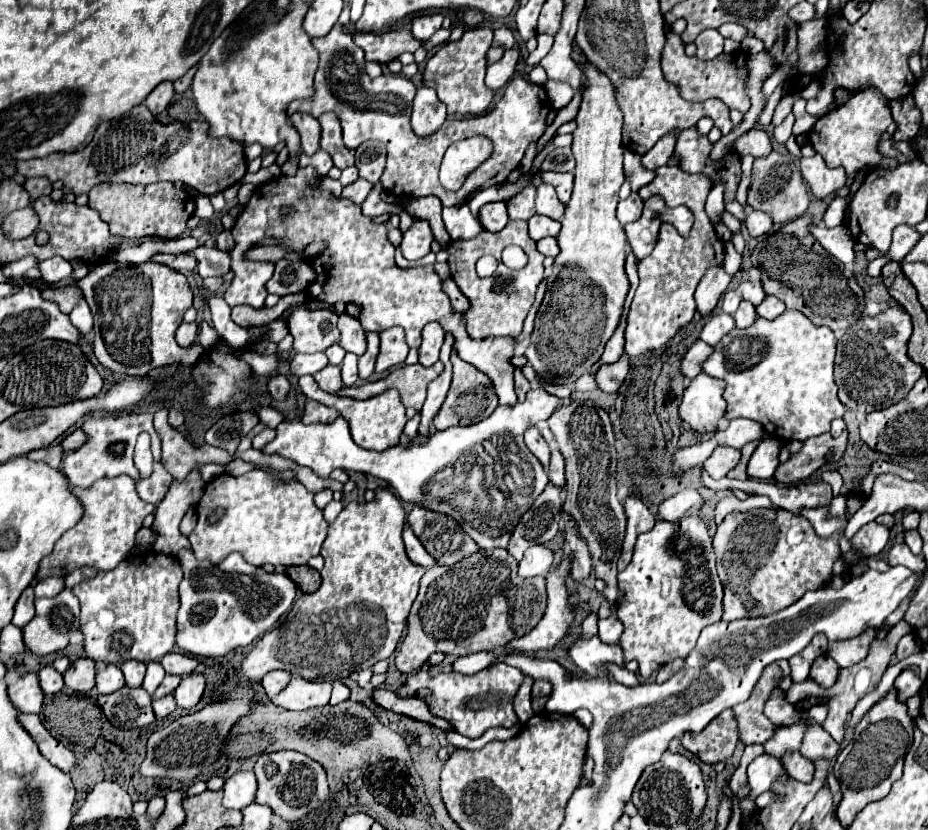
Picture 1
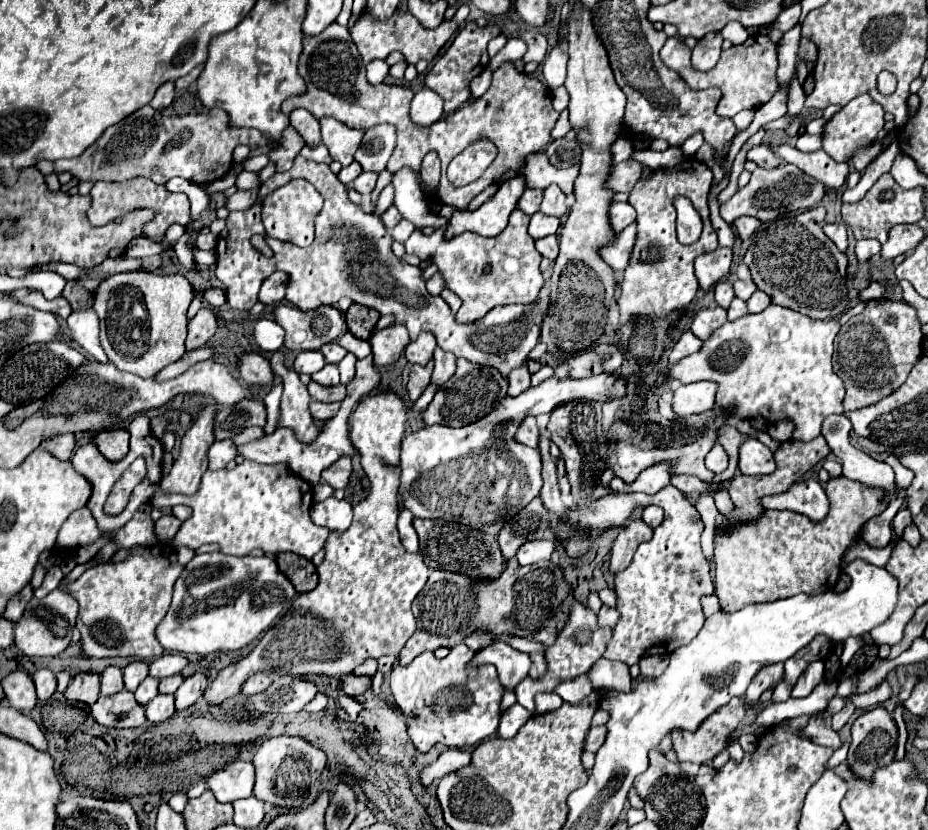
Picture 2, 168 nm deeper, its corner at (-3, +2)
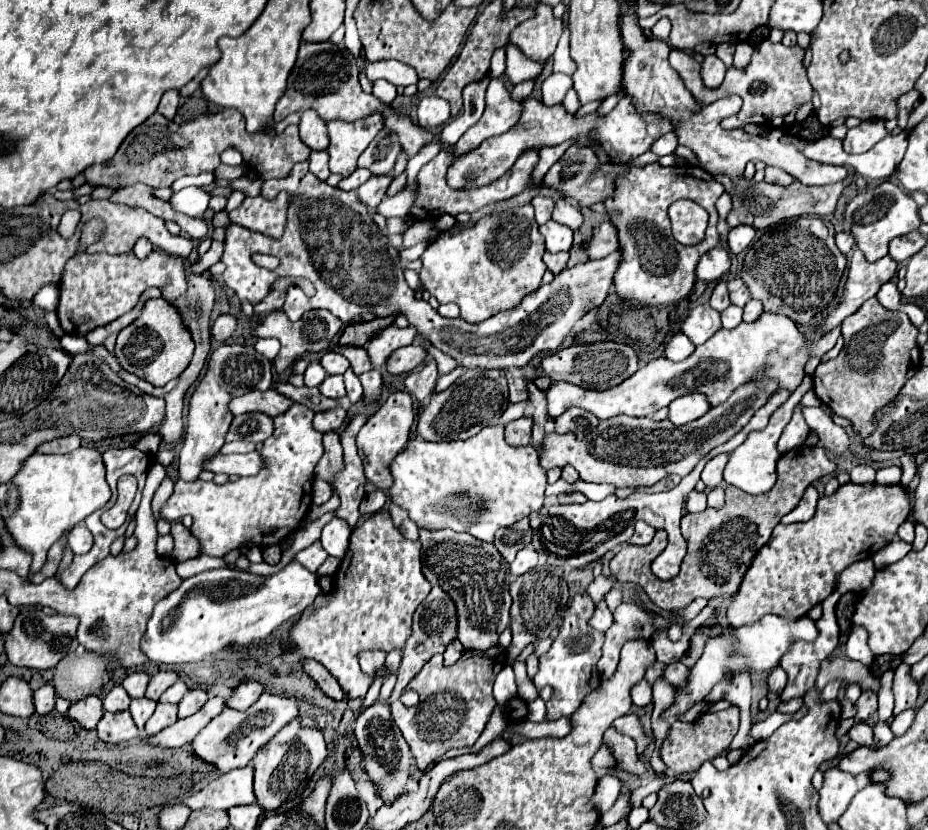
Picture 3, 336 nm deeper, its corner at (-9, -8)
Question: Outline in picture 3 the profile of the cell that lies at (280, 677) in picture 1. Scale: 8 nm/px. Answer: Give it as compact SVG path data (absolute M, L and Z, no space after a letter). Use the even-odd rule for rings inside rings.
M249 681L249 683L241 683L235 691L235 695L231 699L227 699L227 707L231 709L239 709L239 711L247 711L247 707L251 707L263 693L263 685L257 681Z

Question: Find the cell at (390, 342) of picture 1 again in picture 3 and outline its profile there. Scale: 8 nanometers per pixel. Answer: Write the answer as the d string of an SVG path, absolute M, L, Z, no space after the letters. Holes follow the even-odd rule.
M389 325L379 335L375 335L371 345L367 345L367 353L369 353L369 359L371 359L373 367L375 369L383 369L387 365L389 355L393 351L397 351L399 347L411 345L415 335L417 335L417 331L413 331L413 327L399 329L395 325Z

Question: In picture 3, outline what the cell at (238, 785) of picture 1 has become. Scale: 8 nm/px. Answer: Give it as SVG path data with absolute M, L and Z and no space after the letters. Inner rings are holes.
M241 767L225 773L223 777L211 781L201 791L183 797L185 805L191 809L231 809L237 805L253 805L255 793L253 793L253 767Z

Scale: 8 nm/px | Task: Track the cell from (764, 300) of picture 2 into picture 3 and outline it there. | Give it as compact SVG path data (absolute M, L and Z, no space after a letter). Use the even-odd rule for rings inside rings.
M751 299L751 301L749 301L747 305L745 305L745 313L743 313L743 321L745 321L745 323L757 321L761 313L763 313L763 305L761 305L761 301L757 301L757 299Z

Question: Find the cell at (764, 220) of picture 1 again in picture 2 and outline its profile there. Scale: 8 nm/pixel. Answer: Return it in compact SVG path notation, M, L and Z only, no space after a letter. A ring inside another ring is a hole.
M739 217L739 219L733 223L733 227L735 227L735 231L737 231L737 235L739 235L741 239L749 239L759 225L761 225L761 221L755 219L755 217Z

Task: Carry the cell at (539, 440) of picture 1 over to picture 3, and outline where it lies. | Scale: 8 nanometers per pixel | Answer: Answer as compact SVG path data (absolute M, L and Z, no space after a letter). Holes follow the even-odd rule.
M521 417L517 421L507 423L507 427L505 427L507 443L513 447L531 445L531 427L533 427L533 419L529 419L529 417Z

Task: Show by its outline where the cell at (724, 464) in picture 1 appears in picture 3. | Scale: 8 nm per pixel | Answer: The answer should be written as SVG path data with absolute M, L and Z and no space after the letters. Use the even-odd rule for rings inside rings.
M721 453L721 455L707 461L707 465L705 465L703 473L701 473L701 481L707 485L707 489L719 487L723 483L723 469L727 465L727 459L729 459L729 455Z

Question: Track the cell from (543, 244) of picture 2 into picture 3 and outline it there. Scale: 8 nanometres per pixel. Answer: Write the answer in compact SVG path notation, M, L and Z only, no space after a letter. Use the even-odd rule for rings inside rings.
M545 251L545 255L543 255L543 261L545 261L547 269L549 269L553 275L557 275L557 271L563 269L563 265L567 263L567 259L569 259L569 253L565 253L565 251L559 251L559 253L549 253L549 251Z

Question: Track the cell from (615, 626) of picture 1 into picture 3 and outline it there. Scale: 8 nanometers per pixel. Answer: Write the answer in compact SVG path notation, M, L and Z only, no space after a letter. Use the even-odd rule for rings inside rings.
M603 601L603 603L599 603L599 605L595 607L595 615L591 617L591 623L589 623L589 625L591 625L593 629L605 633L605 631L611 627L611 623L613 623L613 613L609 611L609 607L607 607L605 601Z

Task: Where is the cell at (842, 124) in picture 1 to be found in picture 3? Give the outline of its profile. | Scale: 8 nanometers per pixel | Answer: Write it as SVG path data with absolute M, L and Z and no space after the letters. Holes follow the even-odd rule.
M861 121L861 125L847 131L847 137L843 139L843 149L847 153L865 153L887 135L889 131L885 129L885 121Z

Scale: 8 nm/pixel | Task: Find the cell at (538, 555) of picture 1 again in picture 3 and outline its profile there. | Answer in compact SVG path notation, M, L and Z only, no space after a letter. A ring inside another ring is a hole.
M521 549L515 557L515 561L511 563L511 573L513 575L525 575L529 569L533 569L537 565L539 553L535 549Z

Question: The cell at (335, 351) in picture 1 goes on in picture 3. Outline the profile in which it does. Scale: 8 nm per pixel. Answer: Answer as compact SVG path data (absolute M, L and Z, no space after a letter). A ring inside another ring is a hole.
M327 351L321 357L321 365L325 367L327 375L343 375L349 369L349 361L341 353L335 353L335 351Z

